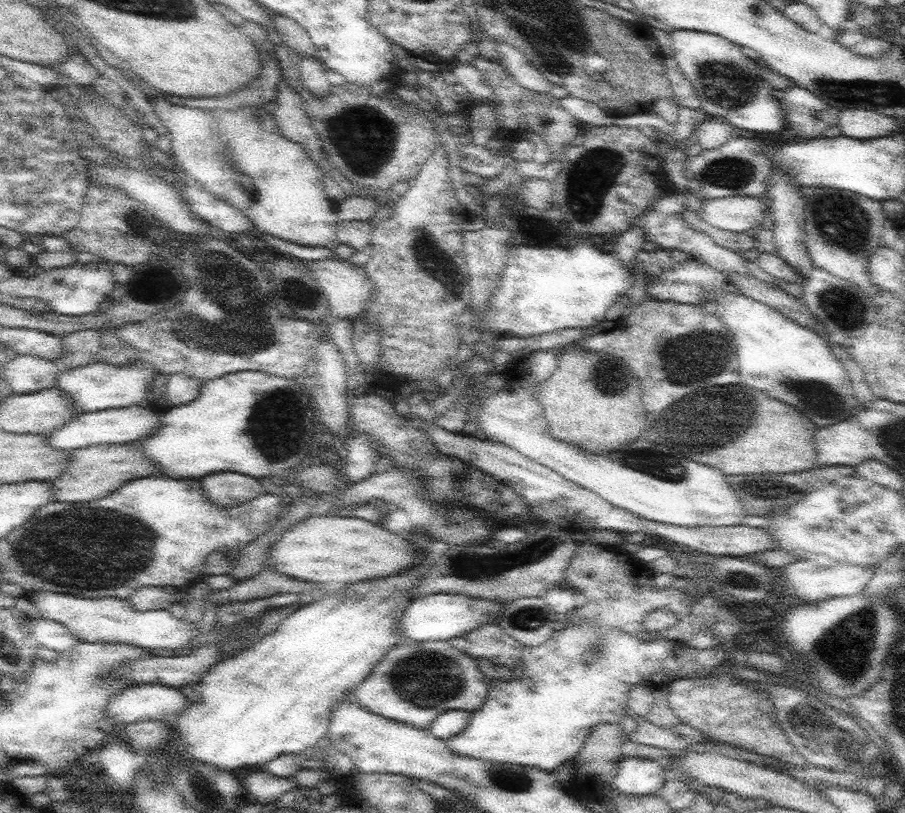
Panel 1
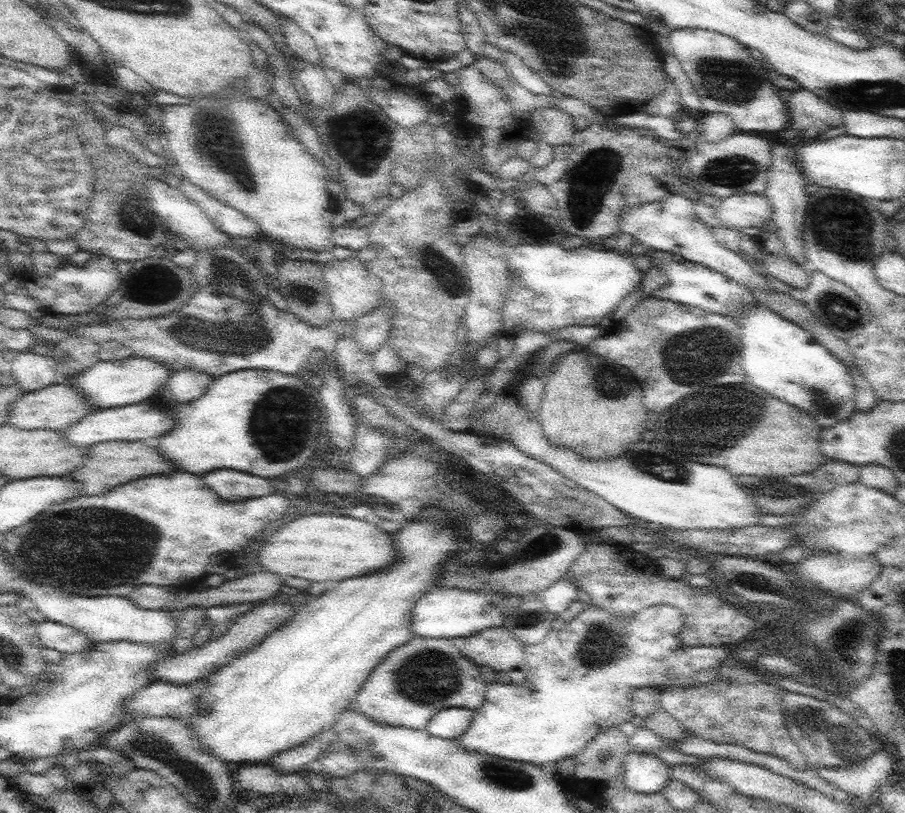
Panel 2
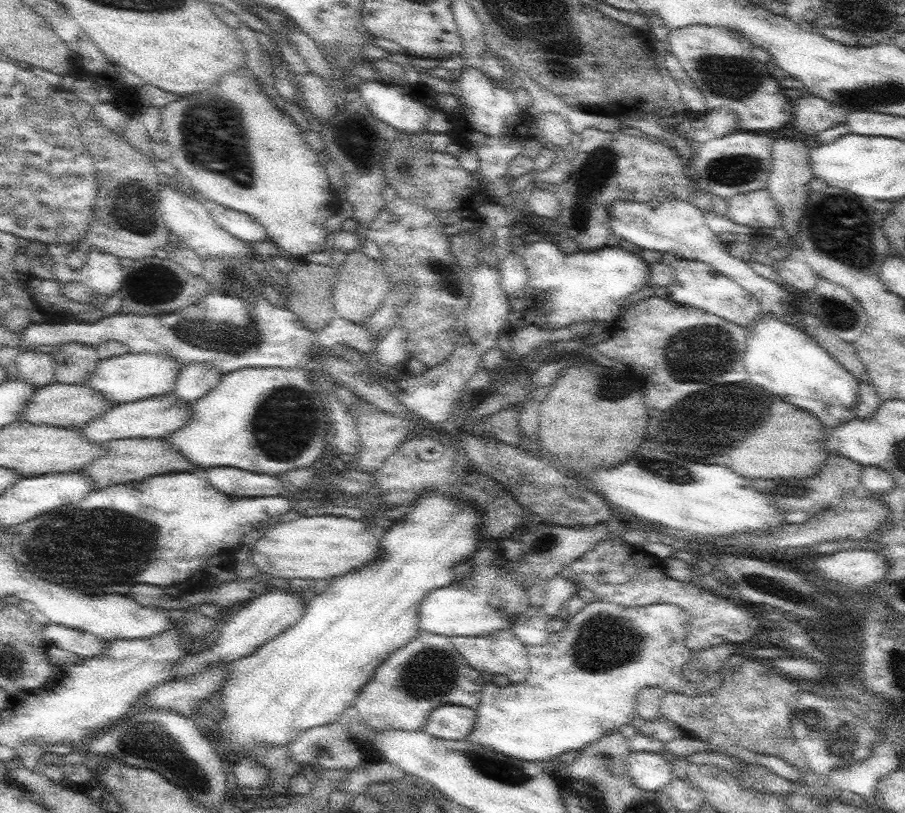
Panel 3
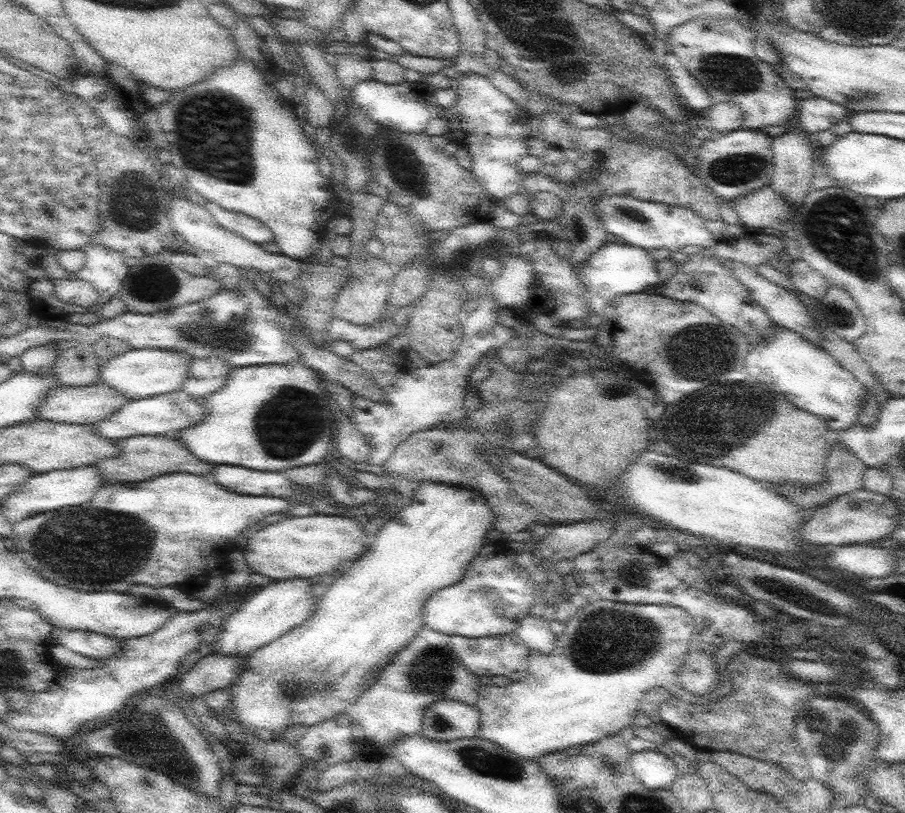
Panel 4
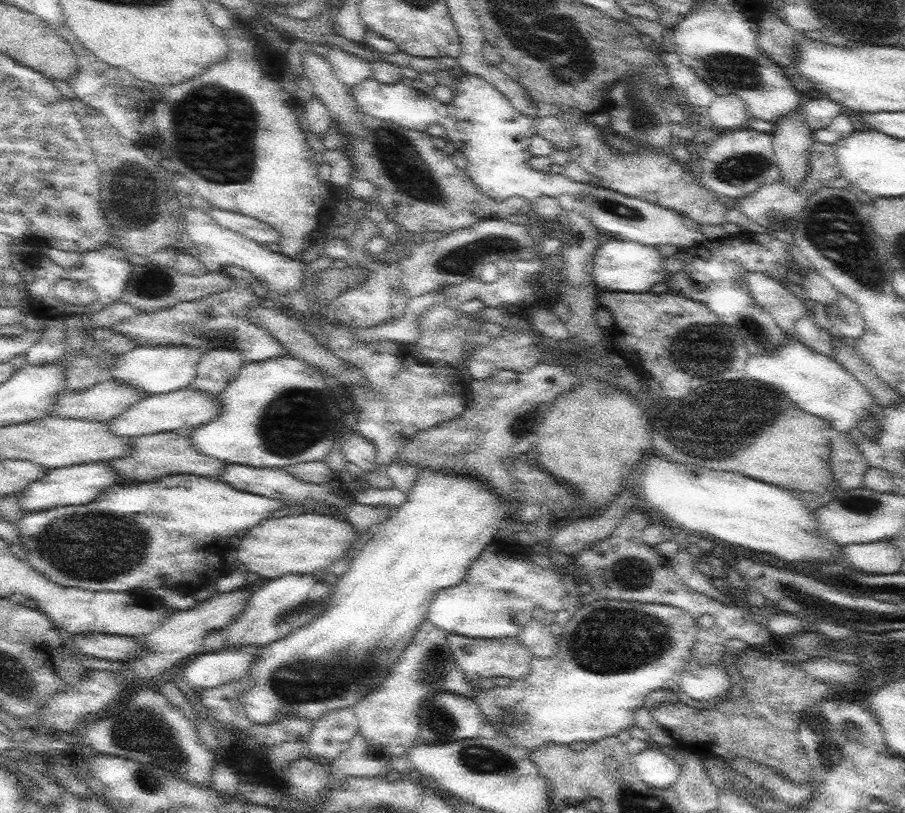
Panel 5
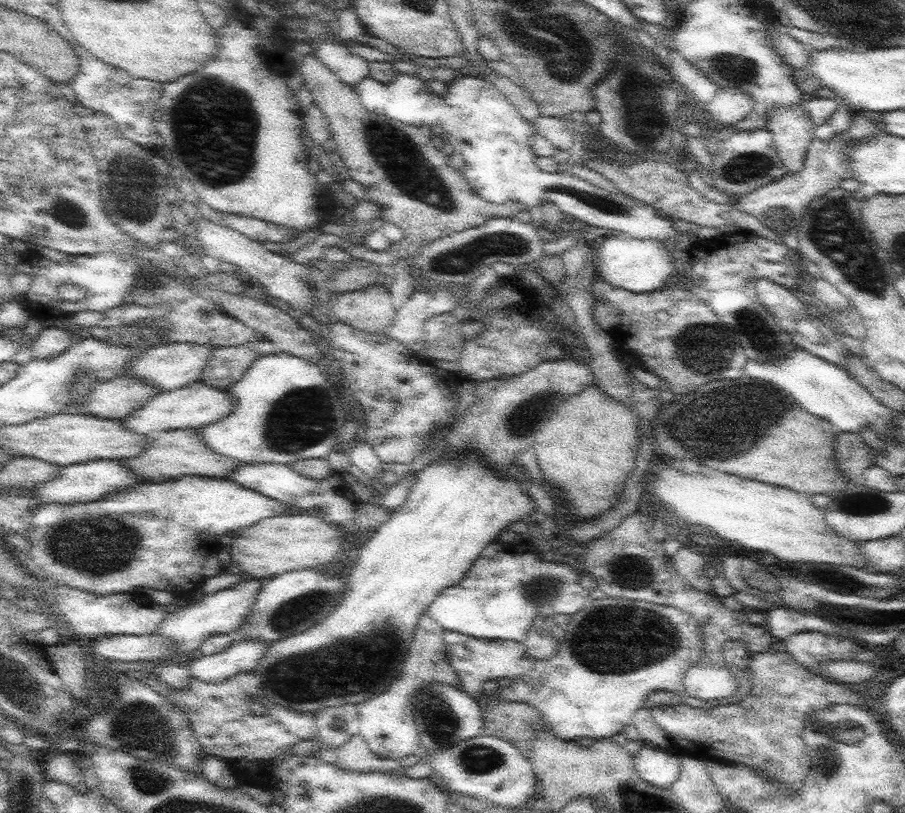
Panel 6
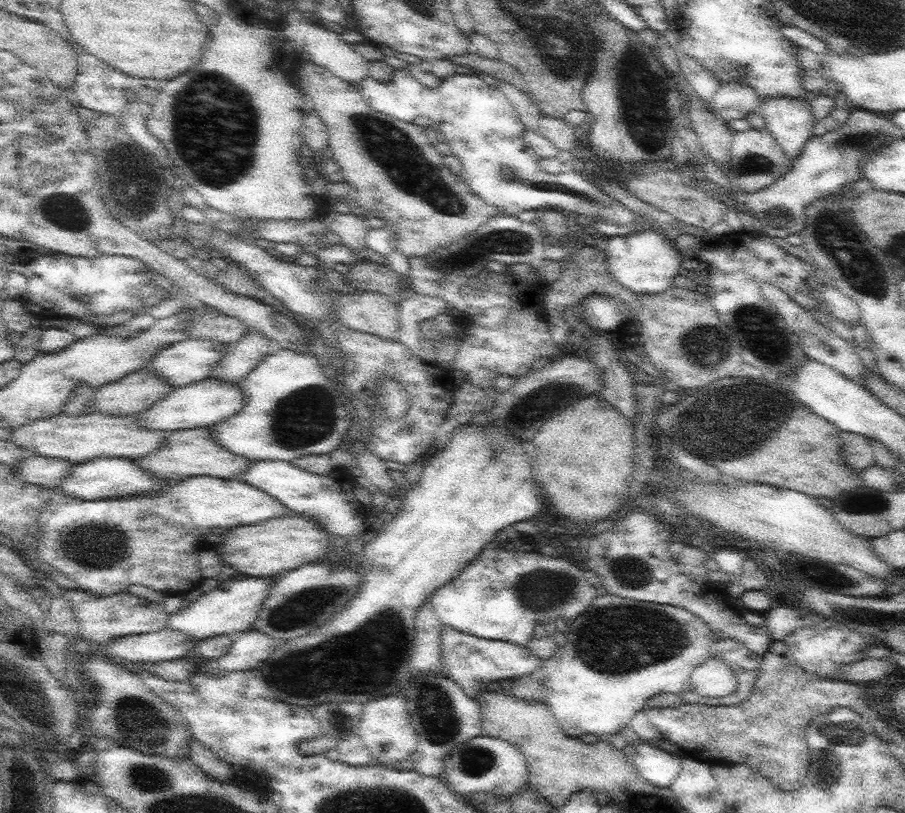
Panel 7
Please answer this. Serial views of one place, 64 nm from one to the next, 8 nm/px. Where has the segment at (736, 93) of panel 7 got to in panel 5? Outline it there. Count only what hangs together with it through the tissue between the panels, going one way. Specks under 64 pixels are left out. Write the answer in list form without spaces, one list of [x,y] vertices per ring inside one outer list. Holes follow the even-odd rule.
[[[727,94],[715,98],[709,108],[707,116],[713,124],[713,130],[737,130],[747,124],[747,106],[737,94]]]

